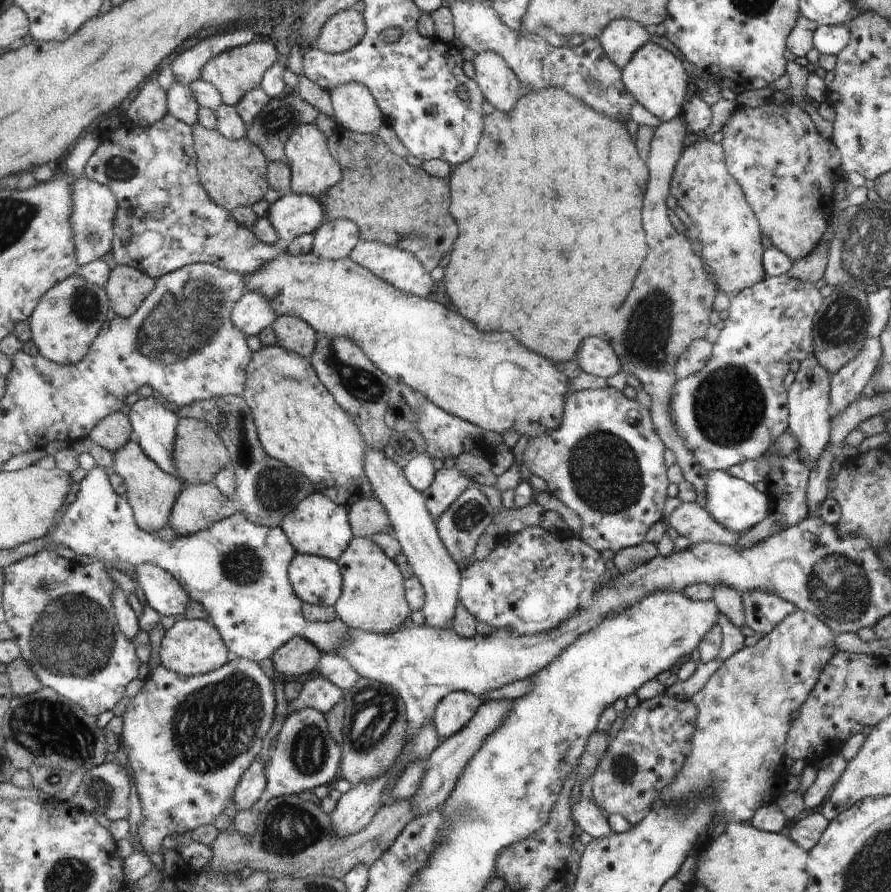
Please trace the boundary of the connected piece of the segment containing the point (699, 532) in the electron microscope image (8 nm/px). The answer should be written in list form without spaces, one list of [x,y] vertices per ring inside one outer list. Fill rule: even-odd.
[[[698,502],[681,503],[671,514],[668,527],[688,538],[692,545],[710,541],[723,545],[738,544],[742,534],[722,526]]]

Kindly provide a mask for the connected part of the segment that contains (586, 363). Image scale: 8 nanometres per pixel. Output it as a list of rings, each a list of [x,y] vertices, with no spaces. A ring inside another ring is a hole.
[[[602,338],[586,340],[578,350],[576,360],[582,371],[602,378],[610,378],[620,370],[616,353]]]

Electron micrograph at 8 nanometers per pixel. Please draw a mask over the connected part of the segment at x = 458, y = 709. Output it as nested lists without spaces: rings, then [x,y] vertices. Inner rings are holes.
[[[464,691],[449,693],[438,703],[436,715],[432,720],[436,732],[442,738],[456,735],[472,722],[473,716],[477,714],[476,710],[480,710],[478,708],[480,704],[482,700],[476,698],[474,693]]]

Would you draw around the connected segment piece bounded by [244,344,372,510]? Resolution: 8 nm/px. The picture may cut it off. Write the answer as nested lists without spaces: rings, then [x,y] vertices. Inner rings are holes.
[[[262,345],[258,351],[251,353],[252,362],[248,366],[248,387],[245,392],[245,399],[248,401],[249,408],[252,410],[254,424],[257,425],[257,435],[261,437],[262,448],[270,454],[274,459],[282,461],[285,465],[289,465],[291,469],[296,469],[306,476],[312,484],[318,488],[318,492],[329,496],[336,504],[342,505],[345,509],[350,510],[354,503],[358,503],[362,498],[372,498],[372,490],[370,490],[369,477],[365,472],[365,456],[364,442],[362,435],[356,424],[351,419],[351,416],[342,410],[342,407],[334,400],[334,397],[326,387],[320,382],[316,371],[309,358],[300,356],[297,352],[292,352],[289,349],[282,348],[280,345]]]

